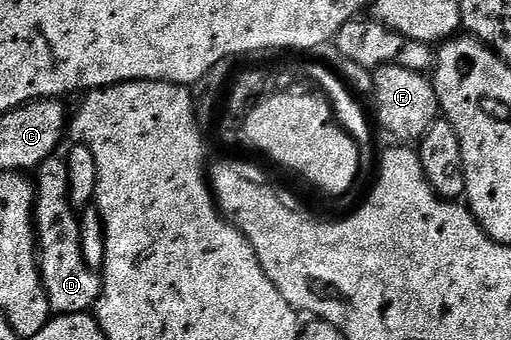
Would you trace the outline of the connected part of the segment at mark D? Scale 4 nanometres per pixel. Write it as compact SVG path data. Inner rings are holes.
M61 155L46 159L35 171L35 204L33 224L37 230L37 263L41 267L43 287L47 291L50 310L58 313L87 313L96 306L101 298L102 274L97 273L85 262L85 253L81 250L81 225L77 222L78 210L74 209L69 198L68 163Z

